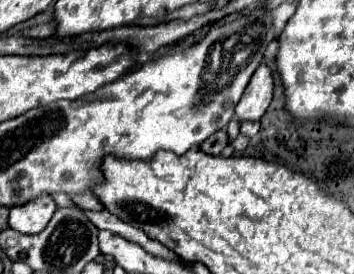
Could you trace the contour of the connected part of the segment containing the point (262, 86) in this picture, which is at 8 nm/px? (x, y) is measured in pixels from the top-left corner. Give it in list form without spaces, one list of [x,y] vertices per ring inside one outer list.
[[[260,65],[254,71],[242,99],[236,105],[238,121],[240,123],[242,121],[258,121],[272,101],[272,89],[274,89],[272,71],[266,65]]]

